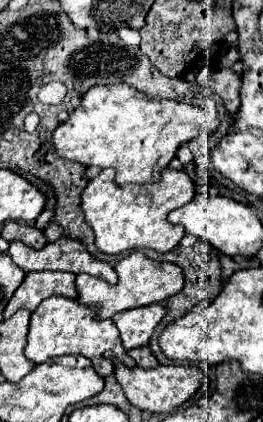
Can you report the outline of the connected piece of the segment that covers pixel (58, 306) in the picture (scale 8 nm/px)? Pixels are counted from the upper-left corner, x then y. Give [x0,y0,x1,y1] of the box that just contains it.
[23,296,135,378]

